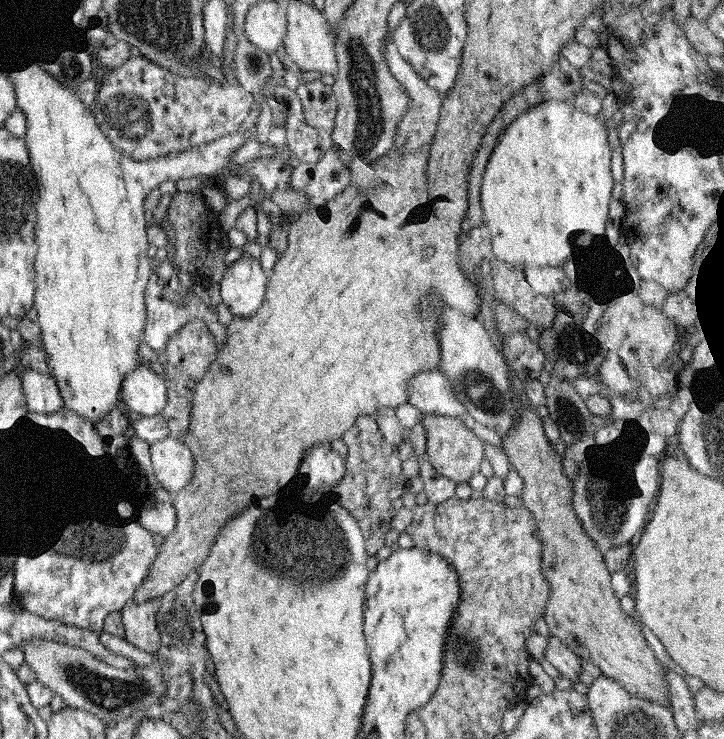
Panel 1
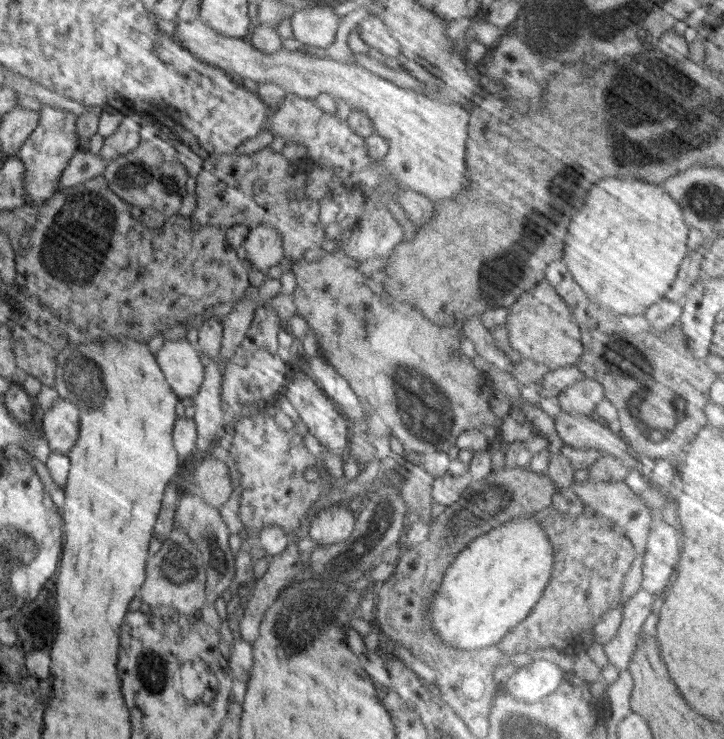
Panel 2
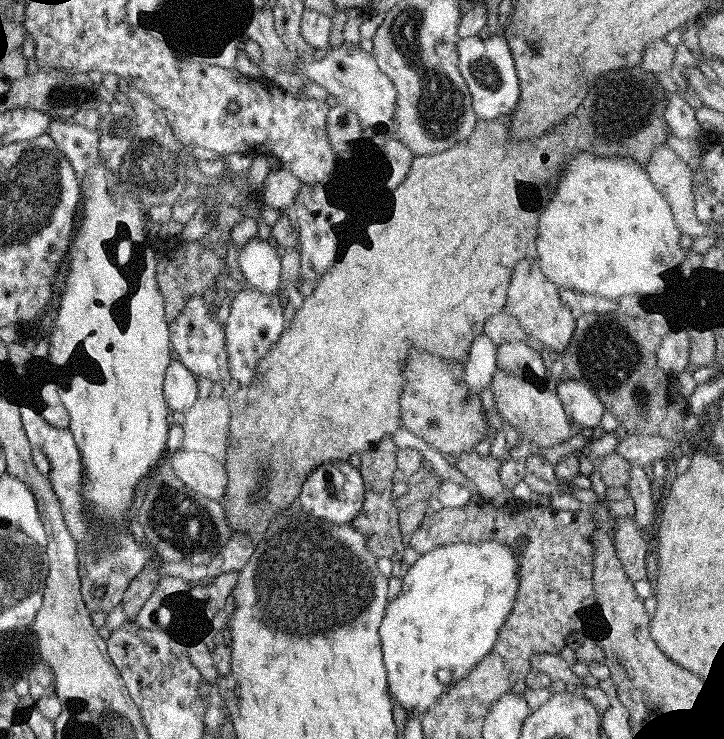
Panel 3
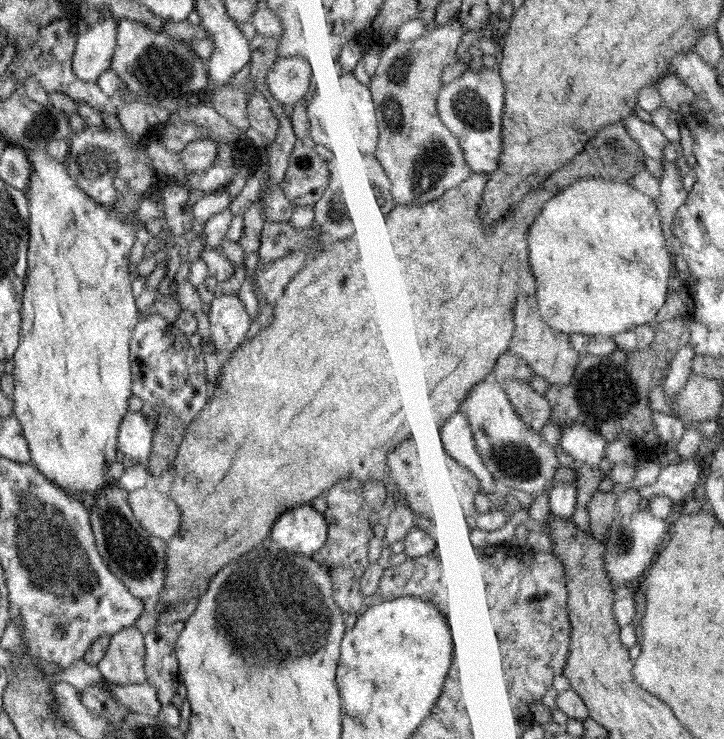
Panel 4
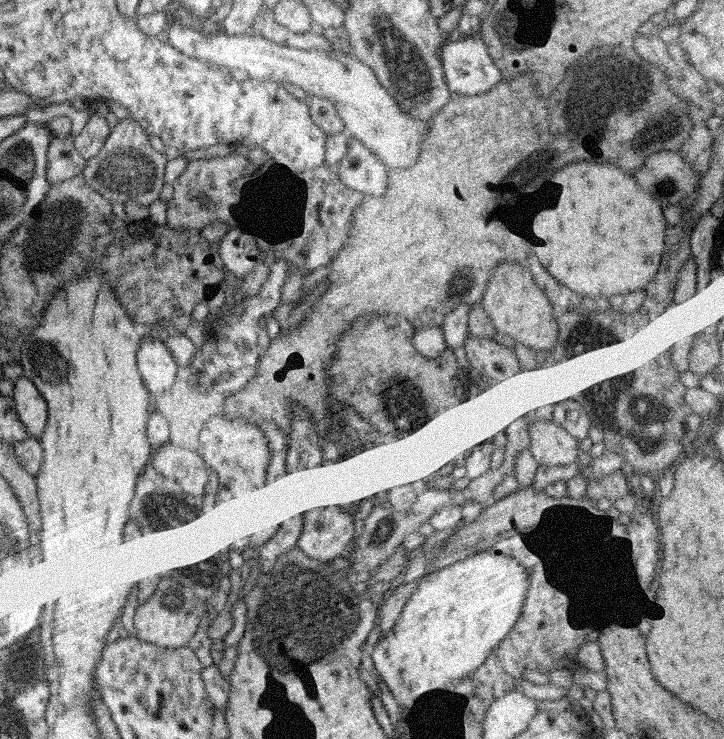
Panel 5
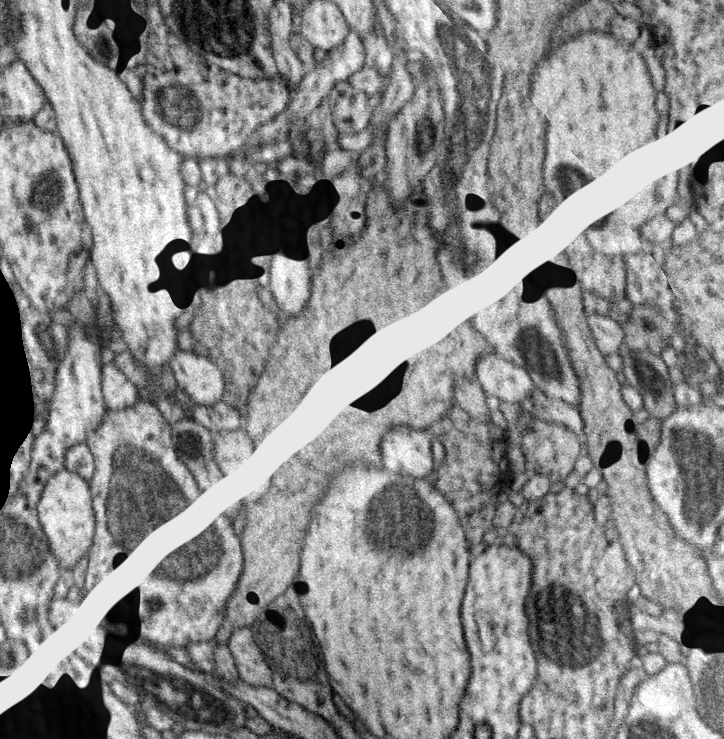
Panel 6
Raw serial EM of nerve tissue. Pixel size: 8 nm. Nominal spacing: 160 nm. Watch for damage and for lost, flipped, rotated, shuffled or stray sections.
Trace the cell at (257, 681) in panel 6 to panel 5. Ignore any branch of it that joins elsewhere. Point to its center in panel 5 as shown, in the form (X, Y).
(169, 619)

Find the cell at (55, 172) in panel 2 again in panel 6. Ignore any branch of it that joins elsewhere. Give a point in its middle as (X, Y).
(34, 202)

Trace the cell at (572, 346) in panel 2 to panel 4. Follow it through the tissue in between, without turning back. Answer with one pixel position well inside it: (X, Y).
(548, 352)

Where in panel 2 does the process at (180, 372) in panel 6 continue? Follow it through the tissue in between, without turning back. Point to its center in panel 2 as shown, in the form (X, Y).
(180, 359)

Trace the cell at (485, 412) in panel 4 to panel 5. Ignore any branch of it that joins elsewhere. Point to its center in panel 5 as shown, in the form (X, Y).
(552, 445)

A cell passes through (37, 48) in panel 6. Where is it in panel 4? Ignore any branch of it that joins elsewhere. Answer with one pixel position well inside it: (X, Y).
(72, 379)

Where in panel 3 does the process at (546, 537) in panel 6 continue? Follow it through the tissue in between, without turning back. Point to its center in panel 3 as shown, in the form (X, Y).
(554, 549)

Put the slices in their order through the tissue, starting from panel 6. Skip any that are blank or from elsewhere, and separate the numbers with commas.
6, 1, 4, 3, 5, 2

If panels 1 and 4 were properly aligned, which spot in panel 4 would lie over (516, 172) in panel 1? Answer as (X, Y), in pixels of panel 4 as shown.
(559, 238)

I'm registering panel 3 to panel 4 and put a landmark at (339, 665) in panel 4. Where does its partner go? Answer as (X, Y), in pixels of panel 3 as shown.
(383, 618)

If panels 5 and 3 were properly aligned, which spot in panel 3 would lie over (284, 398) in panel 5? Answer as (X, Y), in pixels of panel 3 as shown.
(306, 404)

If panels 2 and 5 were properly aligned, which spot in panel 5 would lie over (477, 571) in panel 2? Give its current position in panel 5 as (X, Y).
(468, 591)

